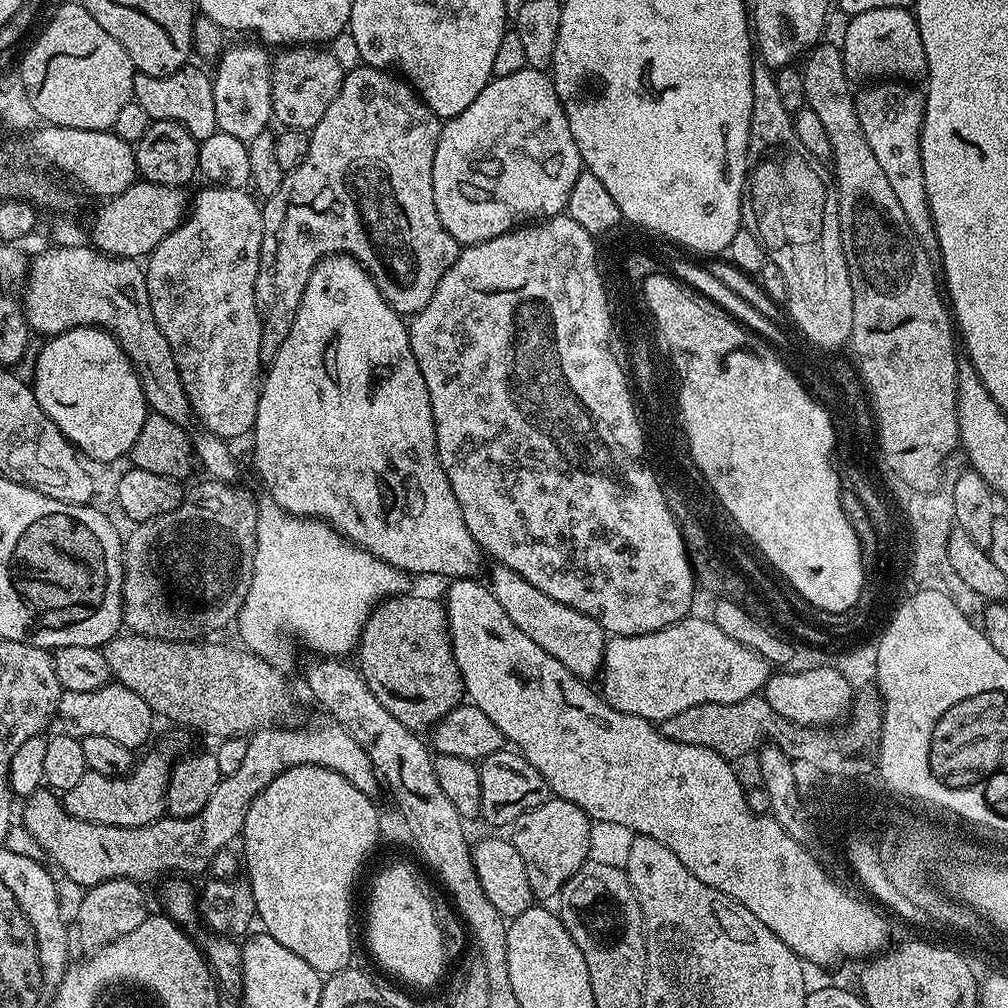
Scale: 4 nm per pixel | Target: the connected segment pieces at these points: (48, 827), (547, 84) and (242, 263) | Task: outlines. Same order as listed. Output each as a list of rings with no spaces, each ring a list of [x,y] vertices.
[[[327,714],[321,717],[305,728],[265,726],[256,729],[247,737],[246,755],[238,770],[229,776],[221,776],[218,786],[214,786],[214,794],[210,794],[210,802],[190,818],[165,815],[141,828],[95,824],[74,818],[64,809],[57,793],[41,790],[23,801],[24,828],[32,835],[33,842],[84,890],[107,880],[145,882],[159,881],[169,874],[207,873],[214,854],[229,847],[228,836],[239,837],[243,833],[244,819],[254,798],[258,798],[260,791],[287,768],[303,764],[329,768],[342,774],[342,778],[358,786],[358,790],[367,796],[377,795],[376,770],[362,746],[350,738],[337,720]]]
[[[525,66],[522,70],[518,70],[518,74],[506,74],[489,80],[488,85],[478,94],[478,98],[474,98],[474,102],[470,102],[470,106],[466,106],[466,110],[462,110],[462,114],[452,117],[451,120],[443,121],[432,166],[434,206],[438,210],[438,218],[442,222],[442,226],[446,226],[446,230],[456,239],[457,244],[461,246],[481,244],[490,238],[498,238],[517,226],[536,222],[541,218],[561,215],[567,209],[568,195],[570,190],[574,190],[574,182],[579,178],[581,171],[578,146],[570,134],[570,122],[564,113],[564,104],[556,93],[556,87],[552,85],[551,75],[539,68]]]
[[[204,186],[204,189],[193,200],[191,197],[190,211],[185,215],[182,223],[166,238],[162,238],[162,242],[154,249],[152,255],[147,257],[144,273],[146,290],[150,294],[150,310],[154,310],[154,322],[158,322],[158,330],[166,334],[166,342],[170,342],[170,350],[174,350],[174,362],[178,362],[178,374],[182,378],[182,386],[186,390],[186,398],[192,407],[195,423],[203,431],[221,436],[229,442],[235,441],[235,436],[247,437],[251,433],[256,422],[256,411],[262,387],[262,361],[260,359],[262,330],[254,298],[254,282],[258,278],[258,266],[260,265],[260,251],[264,237],[264,213],[258,200],[256,204],[255,199],[257,200],[257,197],[251,191],[242,188]]]

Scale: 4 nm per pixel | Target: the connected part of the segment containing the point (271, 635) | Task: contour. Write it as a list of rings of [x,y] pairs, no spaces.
[[[271,502],[265,504],[265,508],[263,505],[256,513],[256,549],[250,590],[234,621],[234,628],[240,631],[239,643],[249,652],[270,661],[278,669],[283,669],[284,664],[292,660],[292,652],[284,641],[287,632],[305,640],[313,648],[313,653],[347,657],[347,652],[357,647],[373,608],[390,596],[407,593],[409,577],[376,556],[371,556],[365,548],[359,548],[352,541],[345,540],[331,524],[313,520],[310,516],[295,516]]]

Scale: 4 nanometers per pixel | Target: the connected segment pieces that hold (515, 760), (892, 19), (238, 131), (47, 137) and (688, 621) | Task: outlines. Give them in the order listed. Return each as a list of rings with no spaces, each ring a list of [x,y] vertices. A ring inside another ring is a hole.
[[[501,750],[490,754],[485,760],[479,761],[480,781],[482,782],[482,802],[480,803],[480,816],[488,824],[493,824],[493,829],[500,830],[500,827],[511,826],[512,823],[522,814],[542,806],[550,799],[550,789],[546,778],[536,767],[528,761],[525,756],[515,750]]]
[[[883,8],[882,10],[866,10],[866,14],[858,14],[848,21],[848,29],[844,32],[844,70],[849,77],[856,76],[860,82],[920,82],[927,77],[928,63],[926,50],[922,47],[922,34],[918,30],[915,15],[906,8]]]
[[[256,44],[225,47],[218,57],[220,65],[212,76],[216,127],[245,142],[252,140],[254,134],[265,131],[274,120],[270,95],[270,52],[268,56],[269,49]]]
[[[44,124],[30,136],[30,151],[41,165],[55,170],[61,177],[73,176],[88,192],[99,198],[111,198],[122,194],[130,185],[137,183],[136,154],[133,145],[127,144],[109,130],[74,130],[57,124]]]
[[[696,614],[689,615],[676,624],[666,626],[650,634],[637,636],[612,636],[604,645],[604,701],[614,710],[634,714],[653,722],[663,722],[674,714],[699,704],[729,704],[757,695],[763,689],[770,675],[770,665],[754,650],[734,642],[711,619],[699,620]]]

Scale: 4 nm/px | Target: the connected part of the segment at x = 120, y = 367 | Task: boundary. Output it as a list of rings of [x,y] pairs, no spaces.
[[[71,328],[45,339],[43,343],[44,349],[36,356],[36,373],[30,376],[32,392],[38,398],[38,406],[46,410],[54,426],[58,426],[58,430],[62,430],[72,447],[83,453],[89,461],[127,457],[150,409],[144,397],[140,376],[122,346],[102,328]]]

